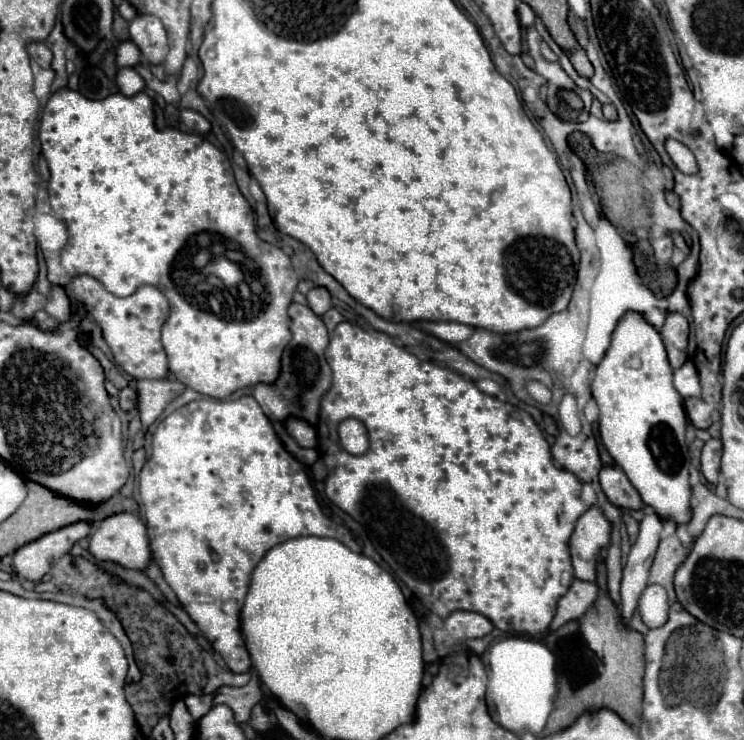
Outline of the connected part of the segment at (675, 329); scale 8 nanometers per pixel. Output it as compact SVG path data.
M669 313L667 321L661 329L661 337L667 347L669 365L679 369L687 361L687 337L689 337L689 323L681 313Z

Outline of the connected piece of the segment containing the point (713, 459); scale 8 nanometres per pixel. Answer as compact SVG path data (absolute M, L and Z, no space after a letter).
M709 439L701 451L701 471L709 483L717 483L719 479L721 453L723 453L721 439Z

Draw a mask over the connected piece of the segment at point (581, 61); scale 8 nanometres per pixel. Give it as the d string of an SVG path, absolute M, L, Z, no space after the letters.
M579 53L579 57L571 57L571 61L573 61L575 69L577 69L583 77L591 77L591 75L593 75L593 65L591 65L591 61L589 61L583 53Z

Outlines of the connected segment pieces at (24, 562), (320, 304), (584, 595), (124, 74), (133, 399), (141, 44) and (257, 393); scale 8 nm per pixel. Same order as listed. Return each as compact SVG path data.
M79 521L43 535L41 539L21 547L13 555L13 569L17 571L19 577L25 575L23 579L41 581L41 577L51 569L51 563L63 557L65 553L69 553L77 541L89 535L89 531L91 531L91 523Z
M315 287L307 293L307 301L309 301L309 307L317 313L317 315L323 315L327 309L331 309L331 293L325 289L325 287Z
M575 579L571 583L569 591L559 599L557 611L555 611L555 617L549 625L549 629L555 631L561 625L565 625L567 621L579 619L587 611L587 607L595 601L595 597L597 597L597 585L595 583Z
M125 67L125 69L117 71L117 85L119 85L119 91L127 97L145 89L145 83L143 83L141 75L131 67Z
M131 387L121 389L121 393L119 393L119 403L121 403L121 409L133 411L135 405L137 405L137 393L135 393Z
M141 15L129 23L129 33L133 43L141 49L143 57L151 65L161 65L165 61L165 53L169 53L167 33L163 23L157 17Z
M291 303L289 317L291 317L293 343L289 343L283 351L281 375L273 385L255 385L253 397L257 399L257 403L261 405L263 413L269 419L285 421L289 415L295 415L309 421L311 425L317 425L319 401L331 385L331 369L325 359L325 349L329 345L329 331L323 319L317 317L307 305Z

